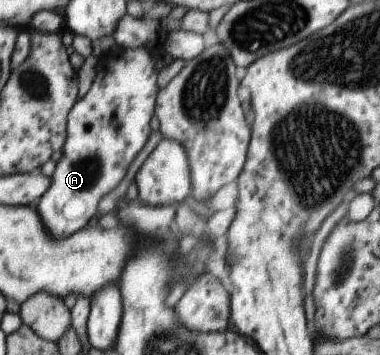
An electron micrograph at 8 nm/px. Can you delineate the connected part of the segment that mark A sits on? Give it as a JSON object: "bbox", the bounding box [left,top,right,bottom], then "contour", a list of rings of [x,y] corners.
{"bbox":[37,47,157,237],"contour":[[[145,47],[123,48],[121,55],[105,59],[103,67],[99,67],[97,73],[95,72],[87,93],[79,99],[79,103],[75,103],[75,107],[71,107],[71,119],[67,119],[67,147],[63,147],[56,159],[51,176],[52,185],[43,194],[43,203],[37,203],[39,211],[43,211],[43,223],[47,223],[47,229],[55,237],[71,235],[97,213],[99,199],[107,195],[123,179],[127,165],[147,143],[151,133],[149,121],[153,117],[153,103],[157,103],[157,73],[155,63],[151,60],[152,54],[153,50],[147,51]]]}

